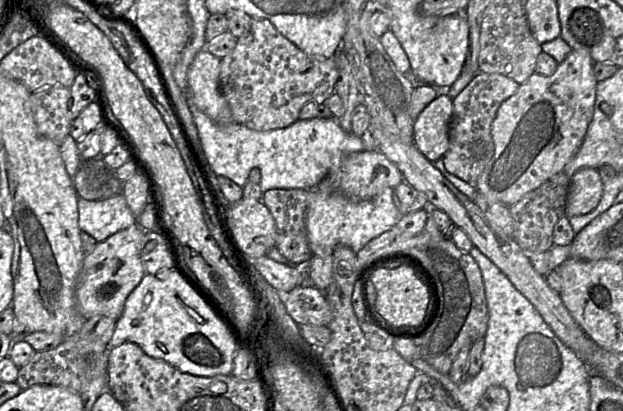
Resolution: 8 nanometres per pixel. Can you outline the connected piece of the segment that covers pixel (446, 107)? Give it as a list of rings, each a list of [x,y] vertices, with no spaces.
[[[439,94],[413,122],[414,143],[431,162],[441,159],[449,147],[452,98]]]

